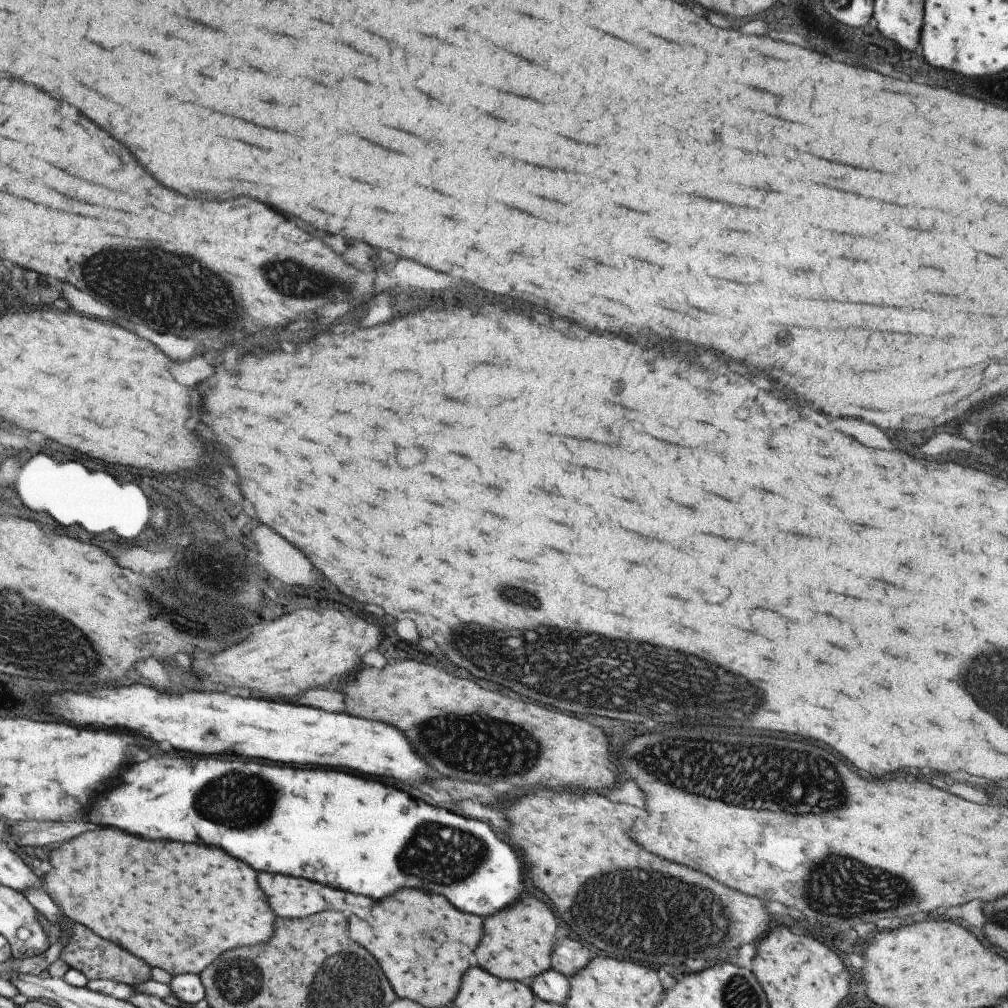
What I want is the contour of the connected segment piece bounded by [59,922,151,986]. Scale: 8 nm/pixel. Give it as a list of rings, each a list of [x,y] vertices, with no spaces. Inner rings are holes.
[[[65,922],[65,926],[69,928],[69,934],[71,934],[71,936],[67,938],[65,946],[63,946],[61,952],[59,952],[59,959],[65,962],[68,968],[79,970],[88,981],[101,979],[110,980],[117,984],[137,986],[137,984],[141,984],[141,982],[150,979],[149,970],[151,970],[151,968],[149,968],[143,960],[131,956],[129,952],[125,952],[123,948],[115,946],[113,942],[95,936],[95,934],[89,932],[85,926],[79,926],[79,924],[73,924],[73,922],[69,922],[69,924]]]

